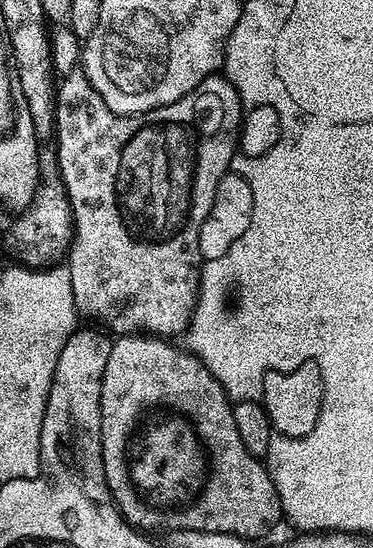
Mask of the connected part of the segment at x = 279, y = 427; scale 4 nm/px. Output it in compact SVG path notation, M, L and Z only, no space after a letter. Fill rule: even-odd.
M305 357L298 365L266 365L262 369L261 404L265 406L273 432L293 441L306 441L313 433L318 433L318 421L322 421L322 409L326 409L326 380L322 365L314 357Z

